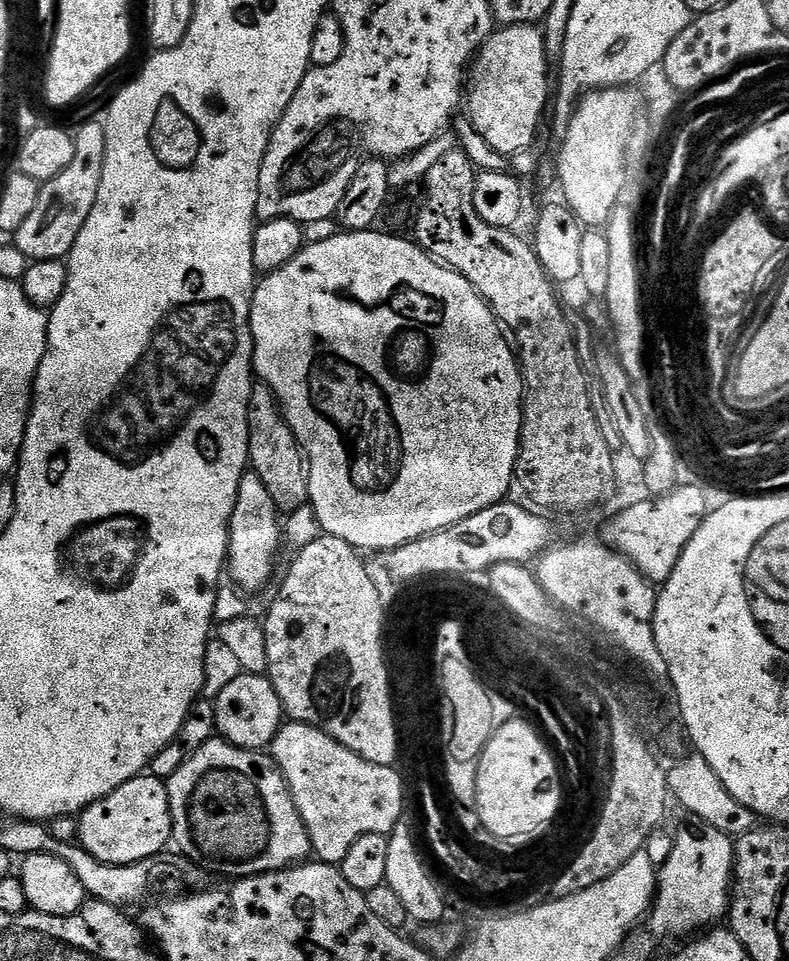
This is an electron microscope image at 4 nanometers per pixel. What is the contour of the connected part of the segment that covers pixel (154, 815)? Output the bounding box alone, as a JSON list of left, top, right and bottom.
[78,774,172,864]

